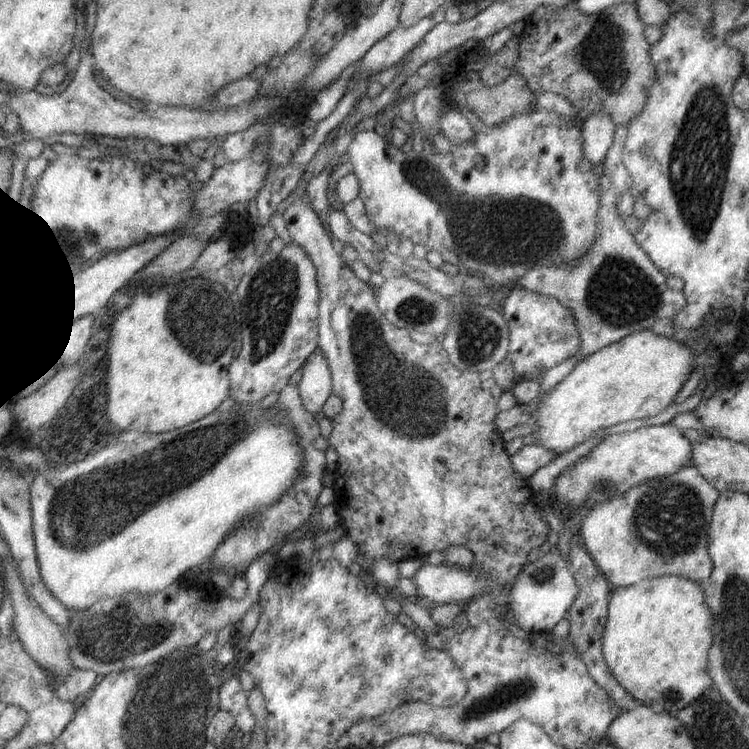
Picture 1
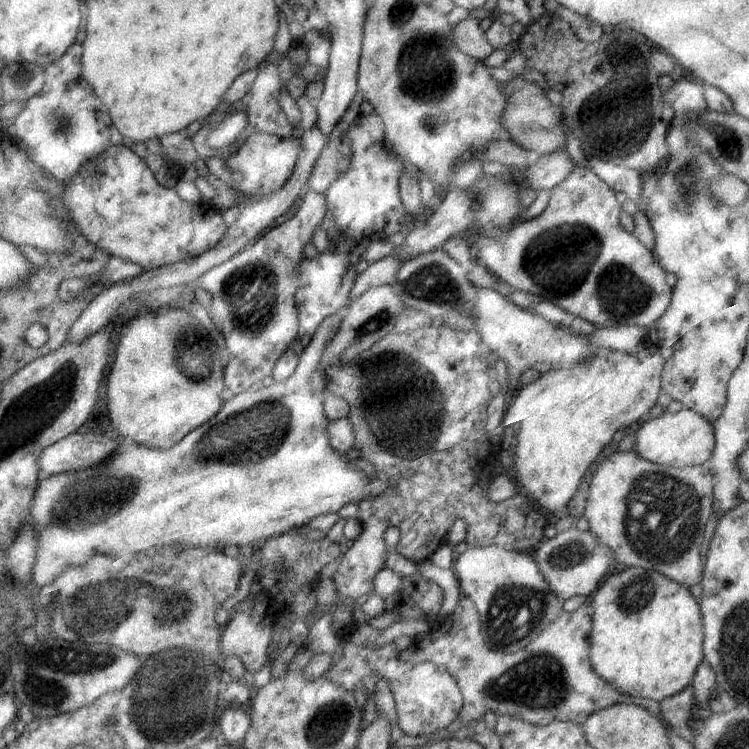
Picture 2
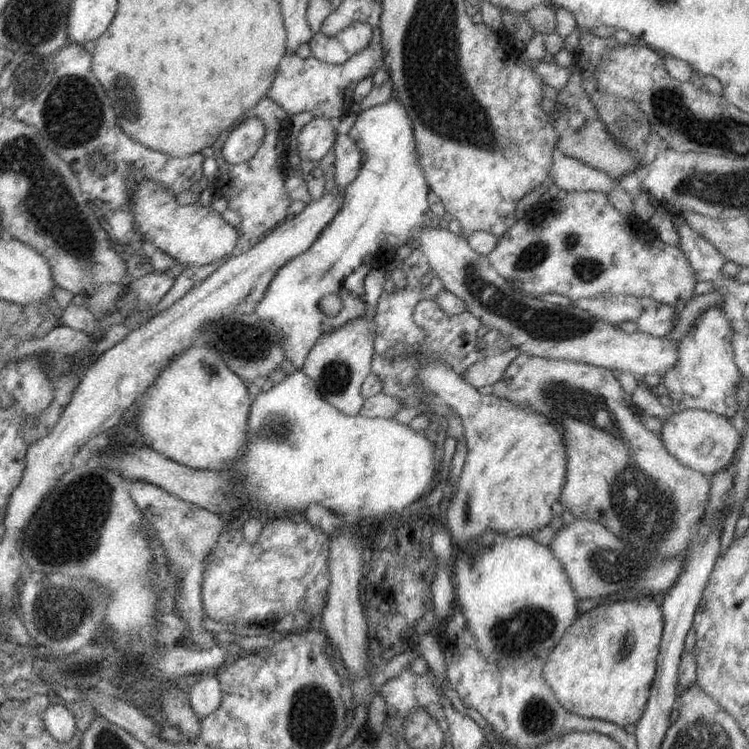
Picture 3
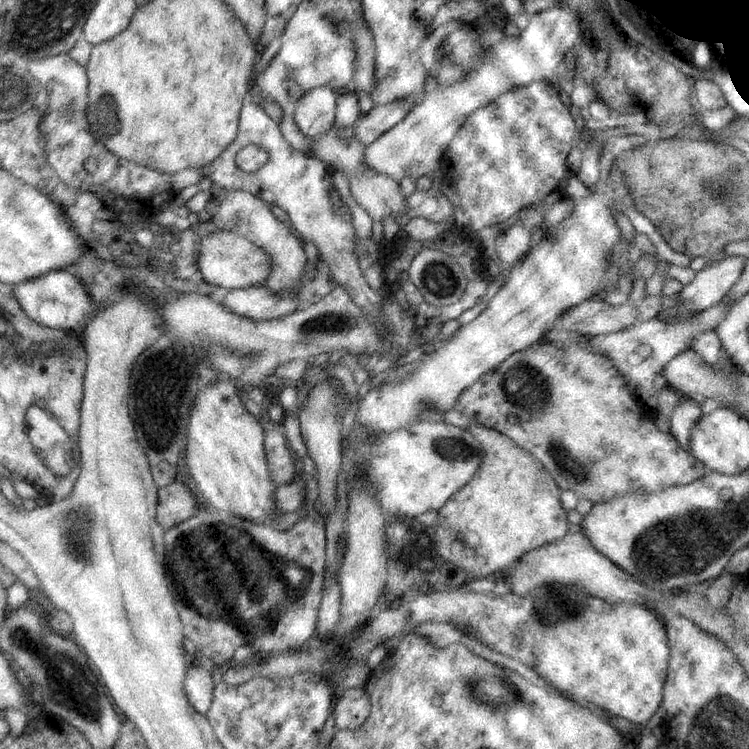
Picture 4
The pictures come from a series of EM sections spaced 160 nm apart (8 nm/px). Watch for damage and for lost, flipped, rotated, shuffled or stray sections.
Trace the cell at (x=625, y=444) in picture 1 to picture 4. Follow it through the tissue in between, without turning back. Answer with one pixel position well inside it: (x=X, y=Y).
(x=724, y=442)

